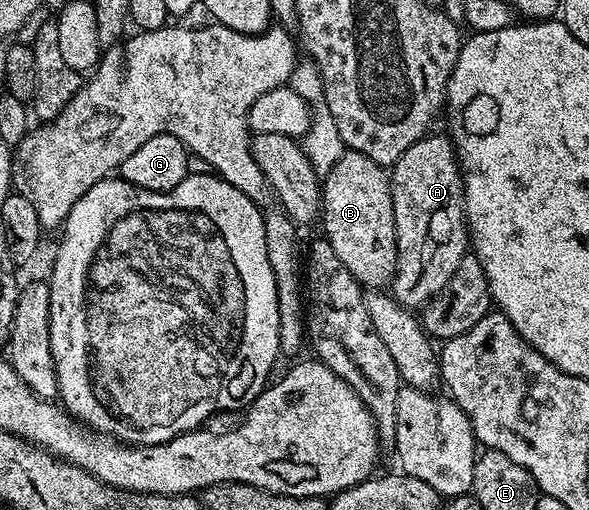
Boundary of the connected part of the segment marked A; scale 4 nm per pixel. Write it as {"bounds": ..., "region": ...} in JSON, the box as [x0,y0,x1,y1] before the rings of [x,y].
{"bounds":[390,135,469,309],"region":[[[440,135],[419,139],[393,164],[391,200],[398,241],[396,276],[390,294],[409,309],[423,308],[454,277],[458,261],[469,254],[468,221],[464,217],[464,183],[451,140]]]}

